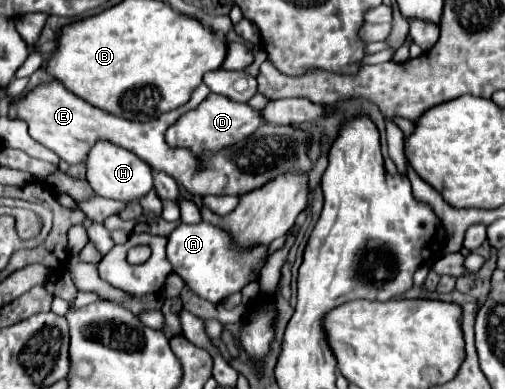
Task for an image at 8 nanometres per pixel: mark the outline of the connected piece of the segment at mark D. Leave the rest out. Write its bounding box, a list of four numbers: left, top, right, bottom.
[166,94,266,160]

